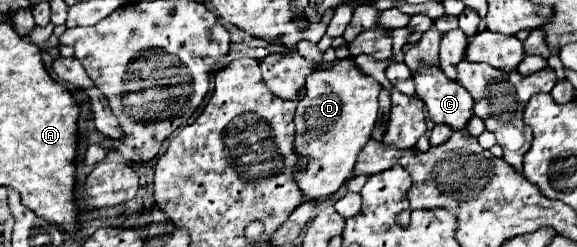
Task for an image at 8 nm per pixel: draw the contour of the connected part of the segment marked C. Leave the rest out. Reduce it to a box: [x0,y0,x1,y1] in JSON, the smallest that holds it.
[414,67,474,131]

